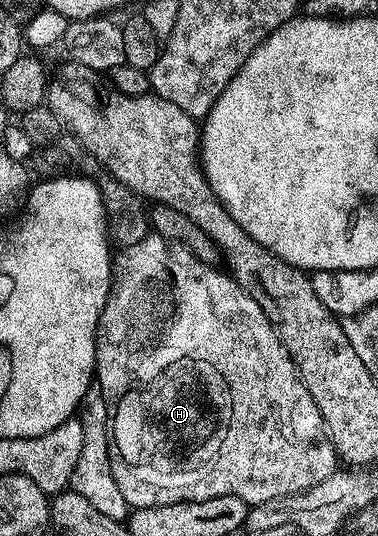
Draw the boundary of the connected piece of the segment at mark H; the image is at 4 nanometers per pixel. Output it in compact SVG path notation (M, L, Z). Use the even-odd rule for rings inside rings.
M148 234L140 242L136 242L136 246L128 246L121 249L113 257L112 260L112 279L110 282L109 292L106 298L106 305L98 319L98 329L96 330L96 358L94 359L94 371L96 373L97 387L102 389L106 405L110 411L110 465L112 466L112 478L116 482L116 486L120 486L120 494L124 494L127 505L131 509L151 508L152 506L164 506L165 504L179 504L185 500L207 500L208 498L216 498L217 496L235 496L240 498L247 506L253 506L260 502L268 502L268 498L280 498L284 494L296 494L297 492L306 492L310 488L314 488L320 482L324 482L324 478L331 476L336 470L336 453L334 444L330 441L330 434L326 431L326 425L322 422L322 415L316 406L316 402L312 398L312 394L308 394L308 390L304 386L302 377L298 374L298 367L294 365L294 359L288 354L288 350L283 346L282 339L278 337L278 332L274 329L274 324L264 314L264 310L260 310L258 303L251 298L246 291L235 282L233 275L227 274L225 271L217 272L217 267L211 266L197 260L191 252L186 248L181 248L179 244L172 244L163 236L157 234Z

